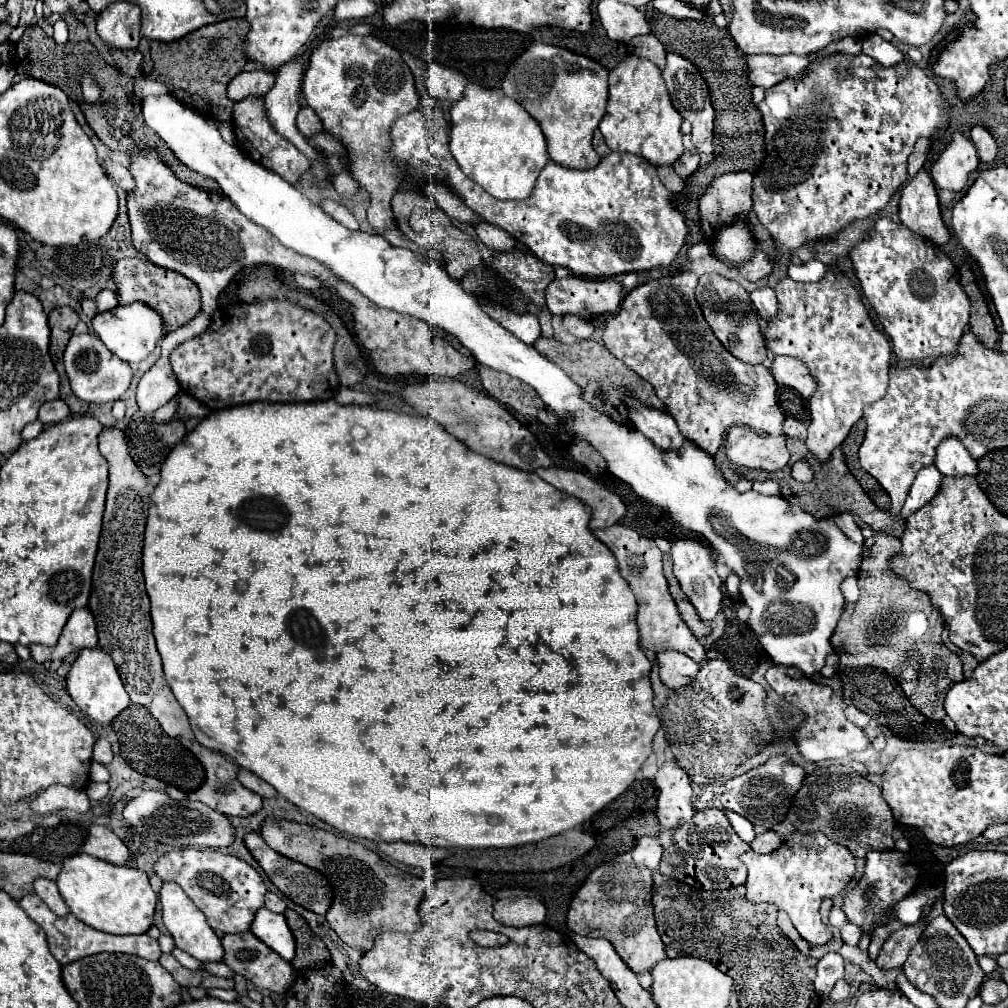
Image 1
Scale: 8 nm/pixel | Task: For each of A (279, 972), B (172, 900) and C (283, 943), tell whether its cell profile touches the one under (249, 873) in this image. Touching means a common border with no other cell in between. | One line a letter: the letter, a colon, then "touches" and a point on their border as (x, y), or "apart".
A: touches (235, 933)
B: touches (194, 905)
C: touches (254, 916)

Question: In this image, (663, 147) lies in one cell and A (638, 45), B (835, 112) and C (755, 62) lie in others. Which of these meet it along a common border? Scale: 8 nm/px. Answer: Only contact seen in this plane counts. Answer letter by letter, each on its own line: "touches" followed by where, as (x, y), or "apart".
A: touches (645, 58)
B: apart
C: apart

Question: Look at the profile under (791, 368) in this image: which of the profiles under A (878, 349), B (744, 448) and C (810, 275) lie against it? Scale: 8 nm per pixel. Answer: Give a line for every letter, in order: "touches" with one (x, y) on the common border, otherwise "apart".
A: touches (806, 369)
B: touches (773, 377)
C: apart

